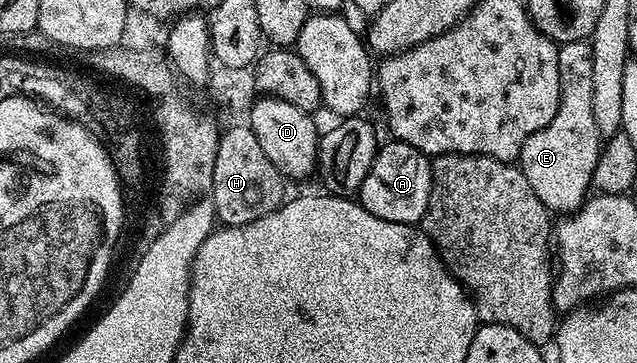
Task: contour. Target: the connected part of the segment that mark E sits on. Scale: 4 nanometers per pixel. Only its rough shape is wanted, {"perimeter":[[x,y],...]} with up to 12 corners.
{"perimeter":[[588,39],[559,44],[560,104],[518,165],[549,212],[589,198],[602,136]]}

